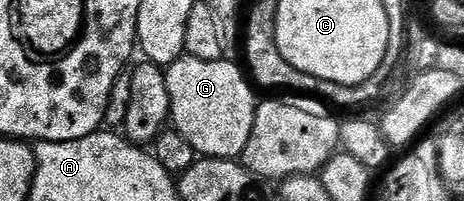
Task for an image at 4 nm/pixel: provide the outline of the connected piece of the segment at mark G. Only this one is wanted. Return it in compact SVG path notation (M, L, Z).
M182 55L165 69L172 128L183 135L202 158L240 158L247 147L247 139L251 139L259 101L253 98L254 86L246 70L229 60L204 61Z

